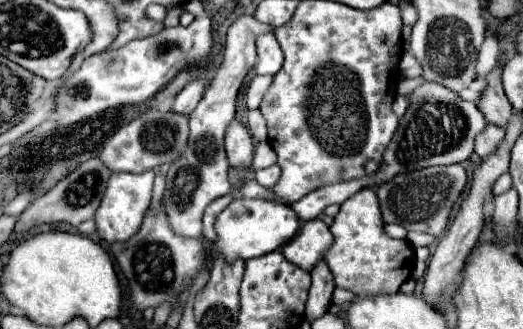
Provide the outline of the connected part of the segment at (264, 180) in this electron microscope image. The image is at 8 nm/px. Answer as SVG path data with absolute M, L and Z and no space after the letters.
M270 166L270 168L264 168L264 170L256 170L256 182L266 186L266 188L272 188L280 178L280 167Z

